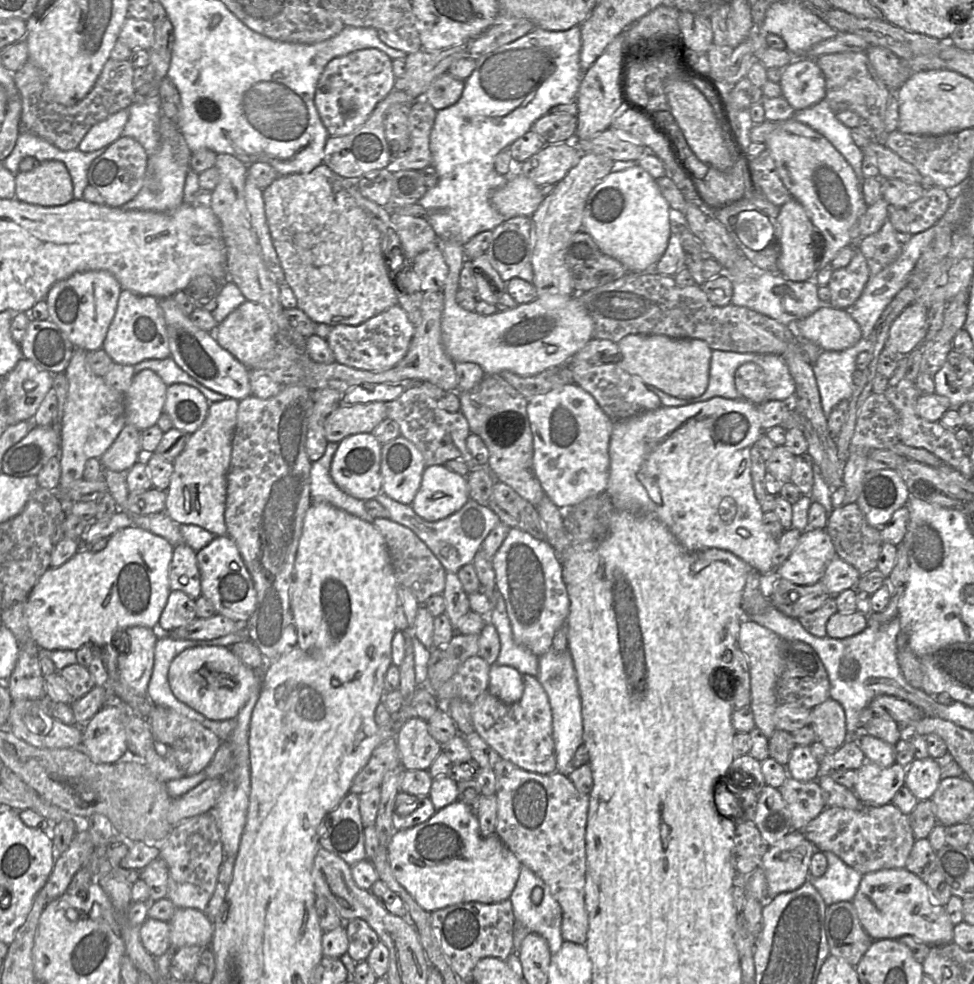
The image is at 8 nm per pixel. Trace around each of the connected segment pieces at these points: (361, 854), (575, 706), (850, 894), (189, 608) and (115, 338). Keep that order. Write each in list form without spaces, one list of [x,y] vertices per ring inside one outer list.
[[[349,792],[326,816],[320,831],[319,845],[350,866],[366,859],[358,794]]]
[[[551,648],[538,659],[538,673],[536,676],[544,688],[552,711],[552,726],[553,739],[556,752],[556,764],[558,773],[568,775],[571,770],[571,762],[578,747],[583,744],[583,722],[581,714],[581,699],[579,695],[579,688],[577,684],[576,672],[574,669],[573,660],[568,649],[566,651],[556,651]]]
[[[823,852],[827,858],[827,870],[821,877],[810,876],[808,881],[830,906],[837,902],[852,901],[862,880],[862,874],[848,866],[832,852]]]
[[[171,590],[161,612],[157,629],[160,633],[169,633],[195,618],[197,618],[195,600],[182,591]]]
[[[122,289],[102,348],[114,363],[134,366],[147,359],[170,357],[168,334],[159,299]]]

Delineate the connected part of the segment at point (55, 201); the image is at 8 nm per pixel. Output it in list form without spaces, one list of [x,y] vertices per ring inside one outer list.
[[[47,160],[27,172],[15,174],[15,198],[43,207],[61,206],[71,202],[73,183],[61,161]]]

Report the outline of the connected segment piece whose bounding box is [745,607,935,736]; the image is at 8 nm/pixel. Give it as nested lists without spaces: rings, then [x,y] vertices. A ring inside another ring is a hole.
[[[769,607],[762,614],[748,618],[773,631],[784,641],[802,641],[810,645],[821,659],[830,682],[830,698],[837,701],[845,712],[846,729],[850,736],[860,734],[859,716],[879,695],[889,695],[917,706],[921,698],[935,702],[932,695],[921,688],[912,687],[903,676],[897,660],[897,636],[900,622],[897,617],[887,623],[871,623],[861,633],[835,639],[829,636],[817,637],[810,634],[796,618],[787,617],[775,607]]]

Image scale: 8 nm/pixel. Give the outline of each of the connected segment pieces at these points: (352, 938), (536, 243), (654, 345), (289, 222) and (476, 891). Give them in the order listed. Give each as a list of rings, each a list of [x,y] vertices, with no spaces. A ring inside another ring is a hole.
[[[361,918],[344,922],[348,938],[347,953],[355,962],[367,959],[379,941],[377,933]]]
[[[582,153],[576,166],[571,168],[560,180],[552,193],[545,197],[532,214],[532,271],[537,298],[550,309],[564,307],[574,294],[570,271],[565,261],[568,244],[572,237],[581,230],[584,209],[592,189],[610,172],[614,160],[595,153]]]
[[[629,334],[617,344],[621,353],[619,366],[639,377],[646,385],[677,398],[694,398],[705,392],[712,356],[712,349],[705,341],[656,334]]]
[[[321,163],[308,173],[278,176],[268,187],[262,190],[265,216],[275,251],[284,272],[284,282],[293,291],[297,299],[297,308],[302,310],[316,324],[327,324],[332,327],[337,325],[357,326],[398,304],[397,295],[387,275],[382,257],[380,233],[373,225],[370,217],[349,194],[349,188],[356,184],[356,180],[343,178],[334,173],[324,163]]]
[[[459,801],[436,811],[422,824],[396,831],[387,847],[387,854],[395,879],[428,912],[459,903],[491,904],[507,900],[516,886],[523,866],[496,833],[487,837],[481,835],[475,812]]]

